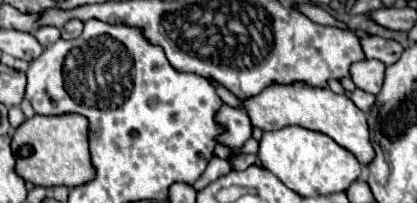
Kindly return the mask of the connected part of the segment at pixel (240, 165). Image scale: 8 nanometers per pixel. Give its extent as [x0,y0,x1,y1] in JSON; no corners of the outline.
[230,155,258,171]

